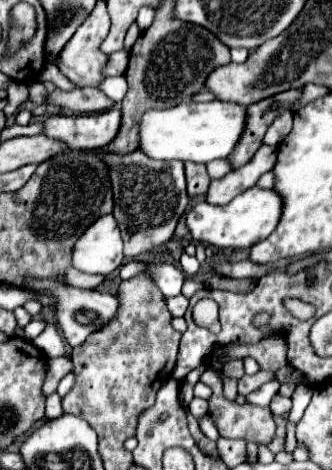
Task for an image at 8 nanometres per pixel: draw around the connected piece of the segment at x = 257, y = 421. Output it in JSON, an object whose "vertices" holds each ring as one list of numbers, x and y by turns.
{"vertices":[[212,368,204,372,204,384,212,388,212,396,208,398,208,416,216,424,220,436,244,438,248,442,272,442,276,422,268,408,230,402,222,392,222,382,216,376,216,370]]}

